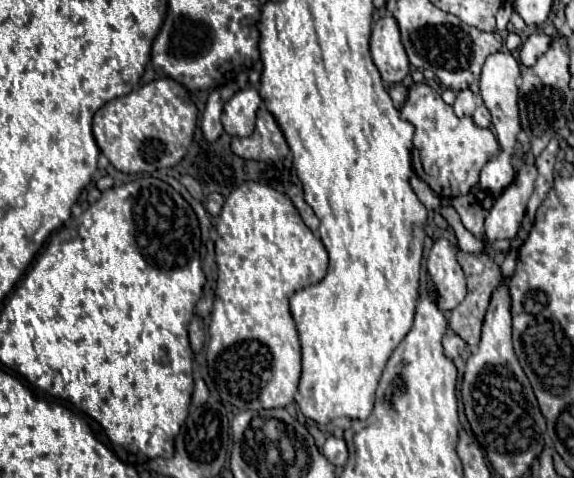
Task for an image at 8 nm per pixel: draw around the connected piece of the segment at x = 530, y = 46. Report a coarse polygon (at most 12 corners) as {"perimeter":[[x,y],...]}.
{"perimeter":[[532,33],[520,47],[520,59],[532,67],[554,37]]}

